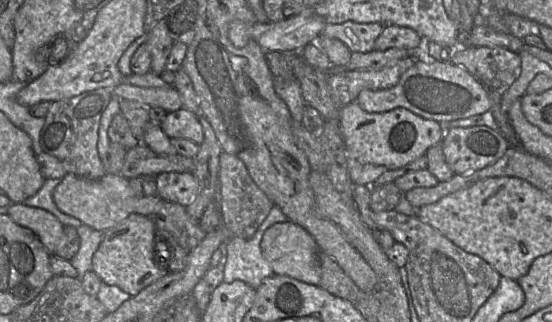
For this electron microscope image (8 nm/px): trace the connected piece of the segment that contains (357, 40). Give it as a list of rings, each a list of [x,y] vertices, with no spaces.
[[[347,21],[341,24],[329,24],[321,34],[340,40],[351,53],[367,53],[374,50],[374,44],[381,35],[383,27],[380,23]]]

